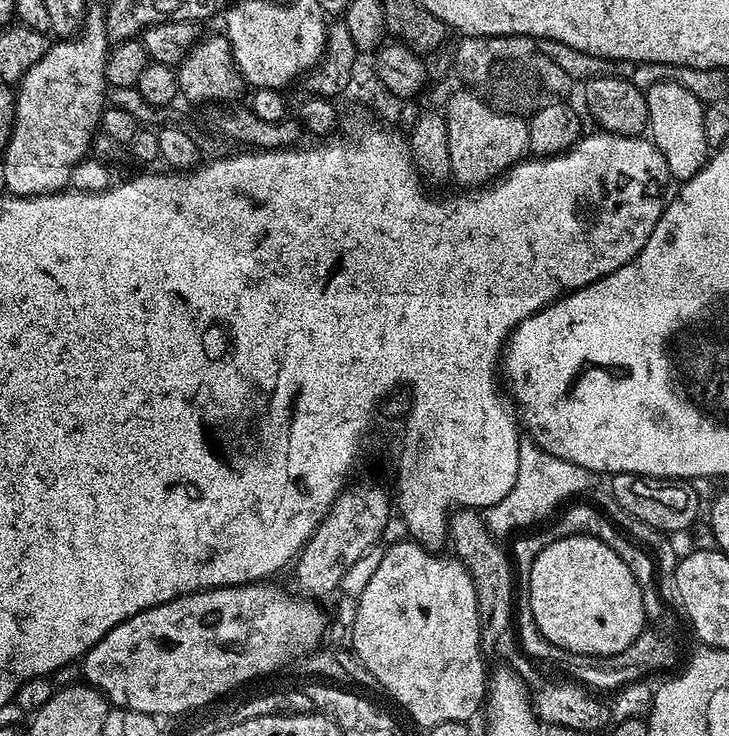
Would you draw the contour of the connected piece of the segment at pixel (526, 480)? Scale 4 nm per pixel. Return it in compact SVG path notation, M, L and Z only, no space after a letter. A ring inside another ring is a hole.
M531 438L521 439L518 446L518 478L514 478L514 490L510 490L510 494L506 494L502 502L487 505L483 517L488 523L488 530L497 538L505 538L504 536L508 535L511 537L517 530L539 525L573 498L583 497L580 495L590 491L595 486L596 480L598 480L597 473L582 466L574 466L574 462L566 462L542 450L542 446L538 446ZM527 524L532 525L527 526ZM515 528L520 529L515 530Z

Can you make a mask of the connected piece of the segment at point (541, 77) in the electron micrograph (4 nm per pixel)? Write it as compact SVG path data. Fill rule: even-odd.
M464 36L461 41L456 48L456 68L461 78L468 83L465 85L469 89L479 92L501 112L515 112L518 116L528 118L541 102L549 98L567 97L567 92L574 88L574 82L566 70L562 70L554 58L544 53L535 36Z

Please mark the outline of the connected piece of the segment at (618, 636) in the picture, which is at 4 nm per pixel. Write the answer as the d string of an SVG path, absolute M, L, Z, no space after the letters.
M567 536L545 546L530 566L530 610L534 614L536 629L549 644L577 656L616 656L624 652L645 631L646 605L644 589L630 574L630 568L598 538Z

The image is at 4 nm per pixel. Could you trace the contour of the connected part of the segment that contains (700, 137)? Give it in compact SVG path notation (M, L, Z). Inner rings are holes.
M659 80L646 90L648 97L648 126L650 139L662 154L673 181L683 182L694 178L707 162L710 149L704 125L705 105L693 92L678 82Z

